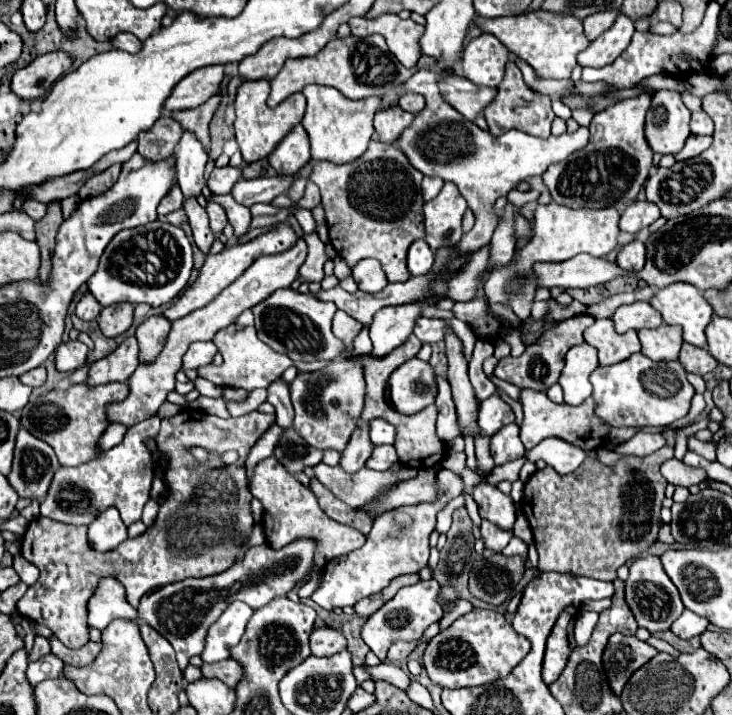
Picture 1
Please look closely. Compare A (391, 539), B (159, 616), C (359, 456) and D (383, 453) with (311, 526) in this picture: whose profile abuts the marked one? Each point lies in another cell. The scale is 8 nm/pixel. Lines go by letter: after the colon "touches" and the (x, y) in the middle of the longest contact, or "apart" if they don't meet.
A: touches (347, 553)
B: touches (290, 544)
C: apart
D: apart

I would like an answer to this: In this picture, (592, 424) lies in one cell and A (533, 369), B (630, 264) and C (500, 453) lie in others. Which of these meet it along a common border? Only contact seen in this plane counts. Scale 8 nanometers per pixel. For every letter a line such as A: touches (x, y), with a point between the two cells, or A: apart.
A: touches (533, 390)
B: apart
C: touches (521, 439)

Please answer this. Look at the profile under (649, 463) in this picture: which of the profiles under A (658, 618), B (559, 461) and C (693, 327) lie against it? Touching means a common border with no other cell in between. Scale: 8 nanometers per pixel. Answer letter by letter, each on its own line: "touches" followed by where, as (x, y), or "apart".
A: touches (636, 558)
B: touches (572, 470)
C: apart

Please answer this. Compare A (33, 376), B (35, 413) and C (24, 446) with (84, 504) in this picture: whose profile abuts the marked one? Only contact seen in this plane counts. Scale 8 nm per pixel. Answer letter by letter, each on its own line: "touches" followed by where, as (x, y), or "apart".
A: apart
B: touches (82, 463)
C: touches (49, 483)

